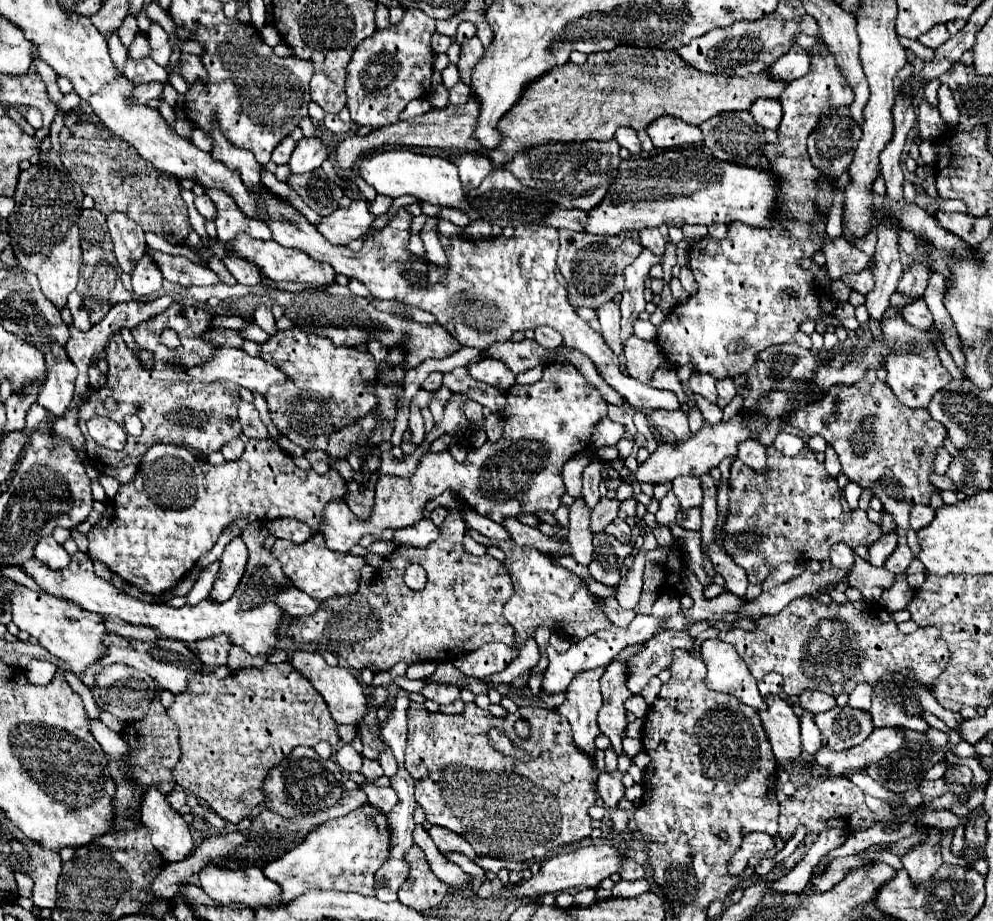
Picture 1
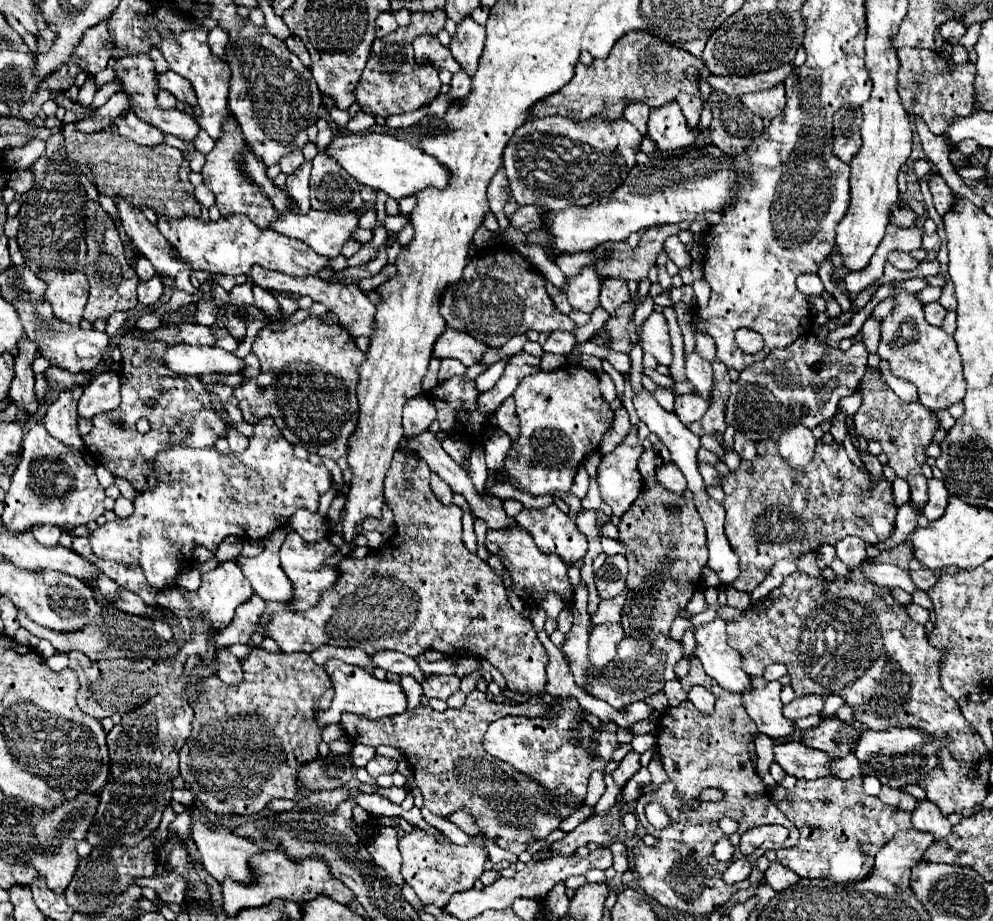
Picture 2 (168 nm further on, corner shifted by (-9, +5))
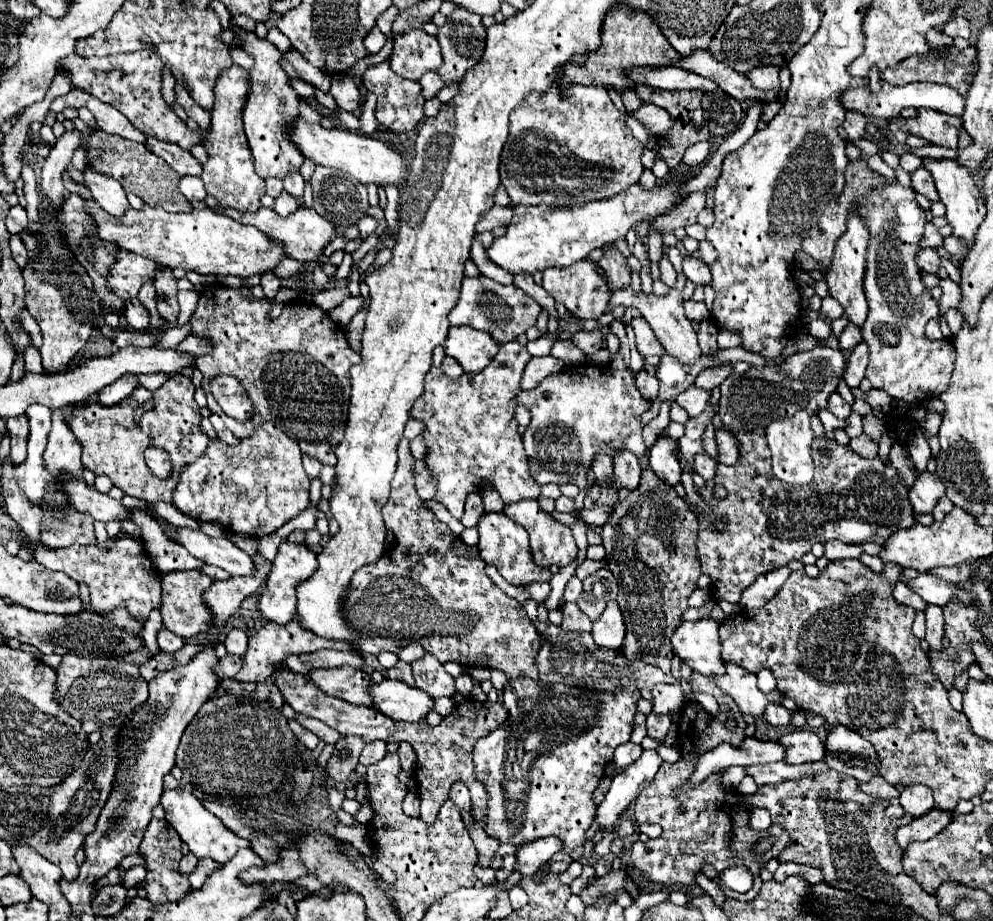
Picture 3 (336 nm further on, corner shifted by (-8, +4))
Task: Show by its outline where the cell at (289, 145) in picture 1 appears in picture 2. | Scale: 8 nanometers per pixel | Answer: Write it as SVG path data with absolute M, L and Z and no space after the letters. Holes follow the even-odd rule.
M300 150L290 152L288 156L284 156L284 158L280 160L280 168L282 168L282 172L284 172L286 176L294 174L302 164L304 164L304 156L302 156L302 152L300 152Z

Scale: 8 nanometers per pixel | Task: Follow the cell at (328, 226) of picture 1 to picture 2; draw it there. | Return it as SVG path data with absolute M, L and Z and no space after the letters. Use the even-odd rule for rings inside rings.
M310 210L308 214L300 216L290 212L288 216L278 216L270 228L290 238L302 240L324 258L336 258L352 230L358 228L358 214Z

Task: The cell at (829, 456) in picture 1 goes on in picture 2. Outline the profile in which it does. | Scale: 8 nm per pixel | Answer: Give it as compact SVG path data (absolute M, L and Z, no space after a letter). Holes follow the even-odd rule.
M836 412L836 414L834 414L834 420L832 420L830 434L834 436L834 440L838 440L838 444L842 444L842 442L844 442L844 436L848 434L846 418L848 418L848 414L846 414L846 412Z

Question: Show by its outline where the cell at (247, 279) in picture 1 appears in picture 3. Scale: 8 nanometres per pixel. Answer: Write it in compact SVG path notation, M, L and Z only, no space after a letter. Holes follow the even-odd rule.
M263 273L261 275L261 287L265 291L265 297L273 299L281 287L281 279L275 273Z

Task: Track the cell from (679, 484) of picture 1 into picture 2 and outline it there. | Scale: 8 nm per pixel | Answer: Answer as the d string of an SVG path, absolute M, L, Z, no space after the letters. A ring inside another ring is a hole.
M698 462L698 468L700 468L700 474L702 474L706 486L716 486L716 484L720 482L718 470L716 470L712 464L708 464L708 462Z

